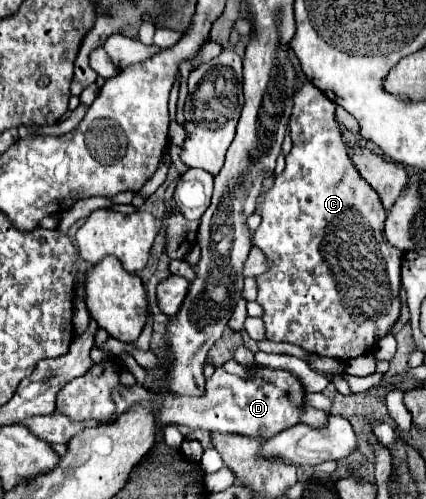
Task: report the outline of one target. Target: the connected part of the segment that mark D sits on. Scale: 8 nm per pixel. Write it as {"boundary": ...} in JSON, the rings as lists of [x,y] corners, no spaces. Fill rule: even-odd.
{"boundary":[[[217,367],[215,373],[207,379],[205,393],[199,397],[155,397],[151,395],[145,387],[141,385],[131,385],[123,387],[119,385],[119,391],[115,391],[115,411],[112,417],[118,417],[125,409],[131,405],[145,401],[145,399],[155,399],[163,403],[159,411],[159,419],[163,425],[185,425],[189,429],[205,429],[205,431],[219,431],[219,433],[239,433],[239,435],[249,435],[249,437],[273,437],[283,429],[293,427],[299,423],[299,411],[303,409],[303,385],[301,381],[281,369],[273,369],[273,383],[265,383],[261,373],[253,367],[253,379],[243,381],[237,375],[231,375],[223,371],[223,367]]]}

